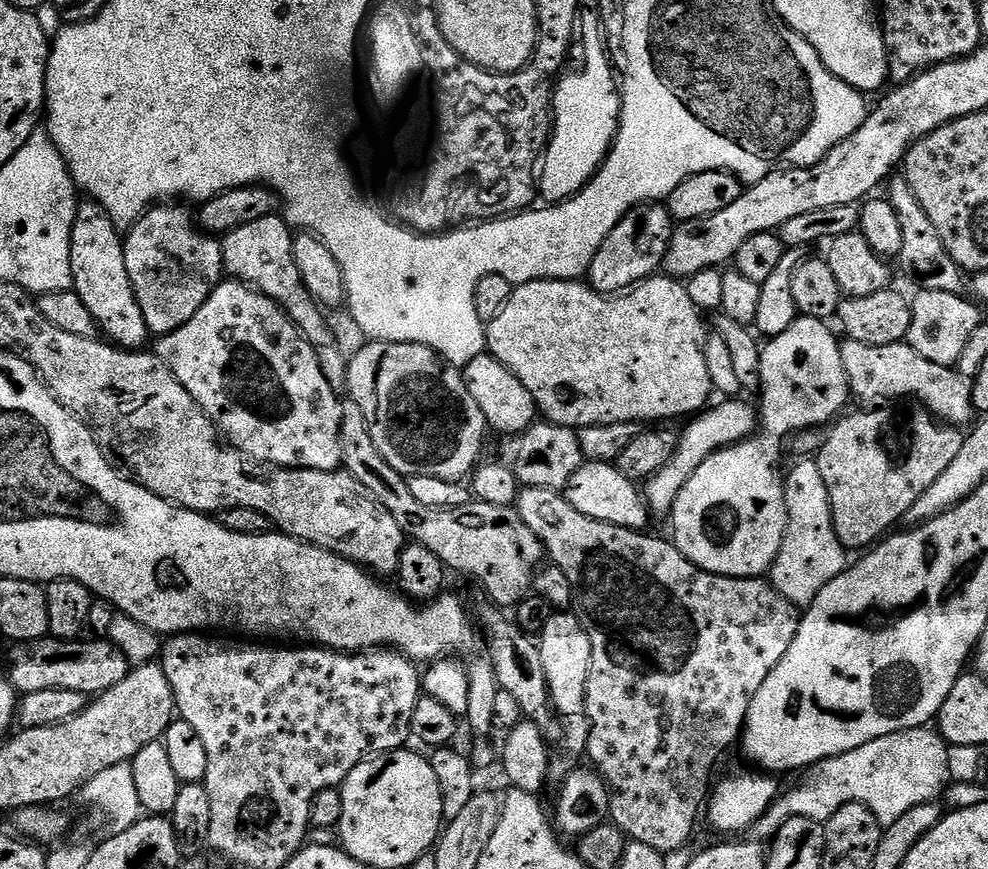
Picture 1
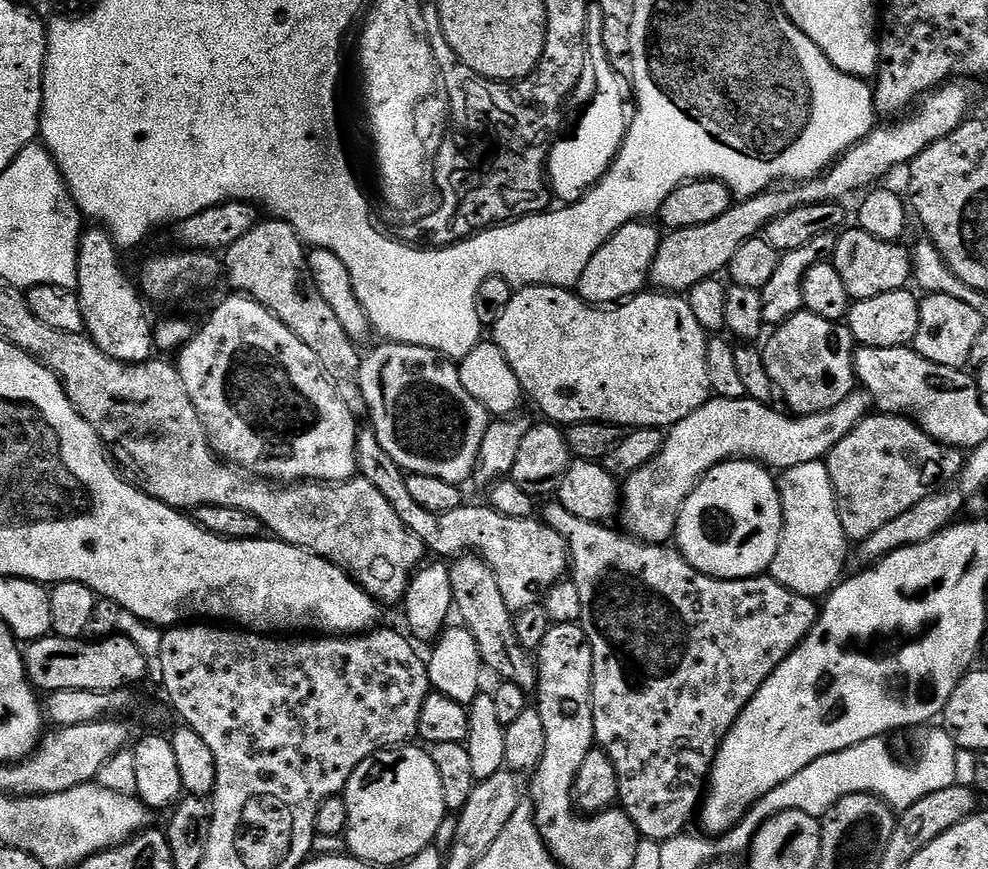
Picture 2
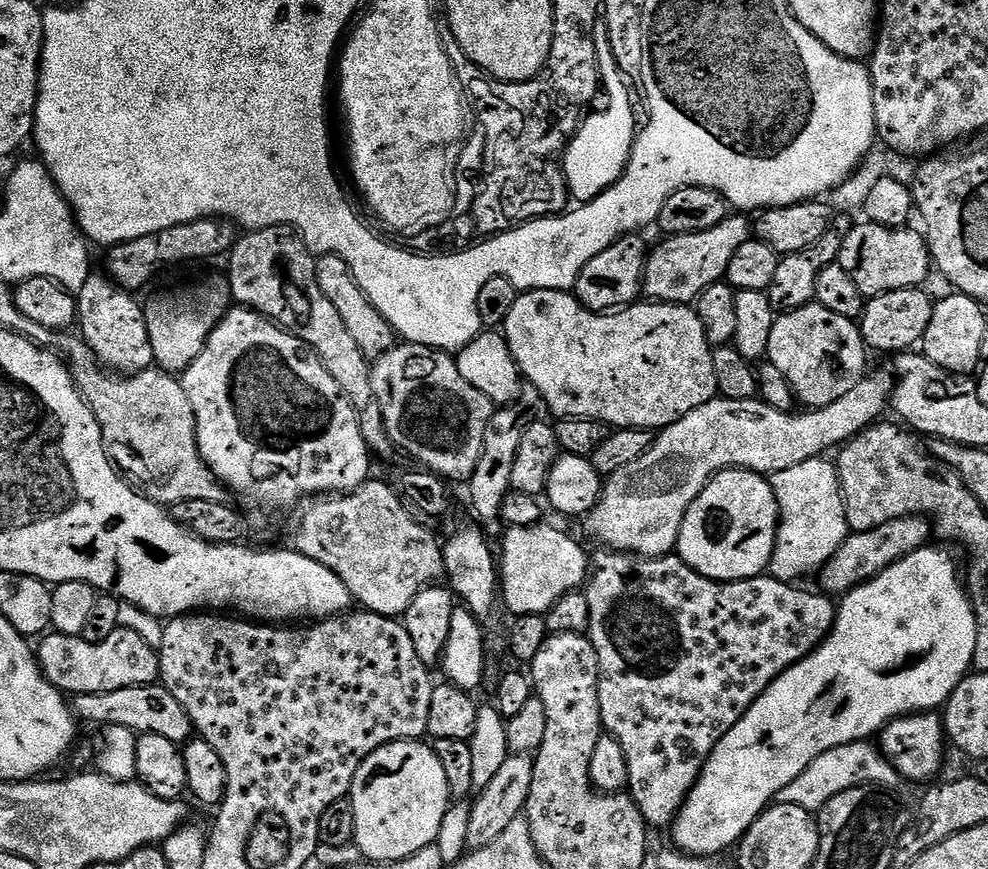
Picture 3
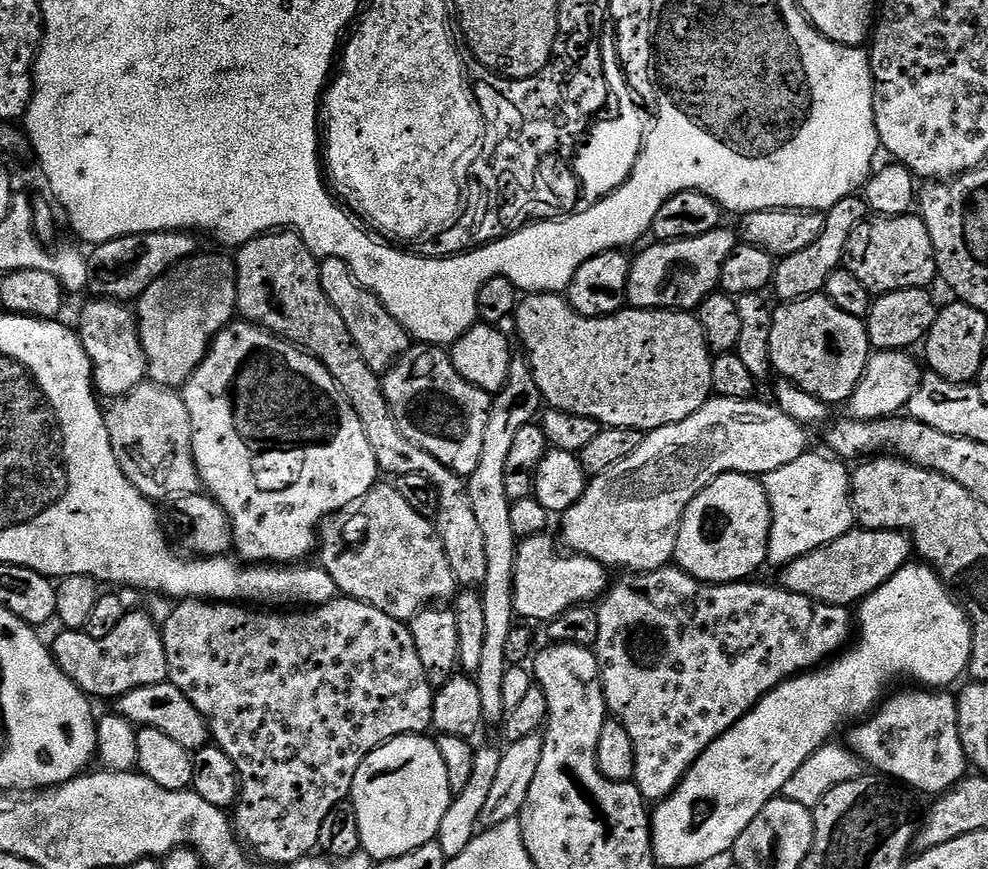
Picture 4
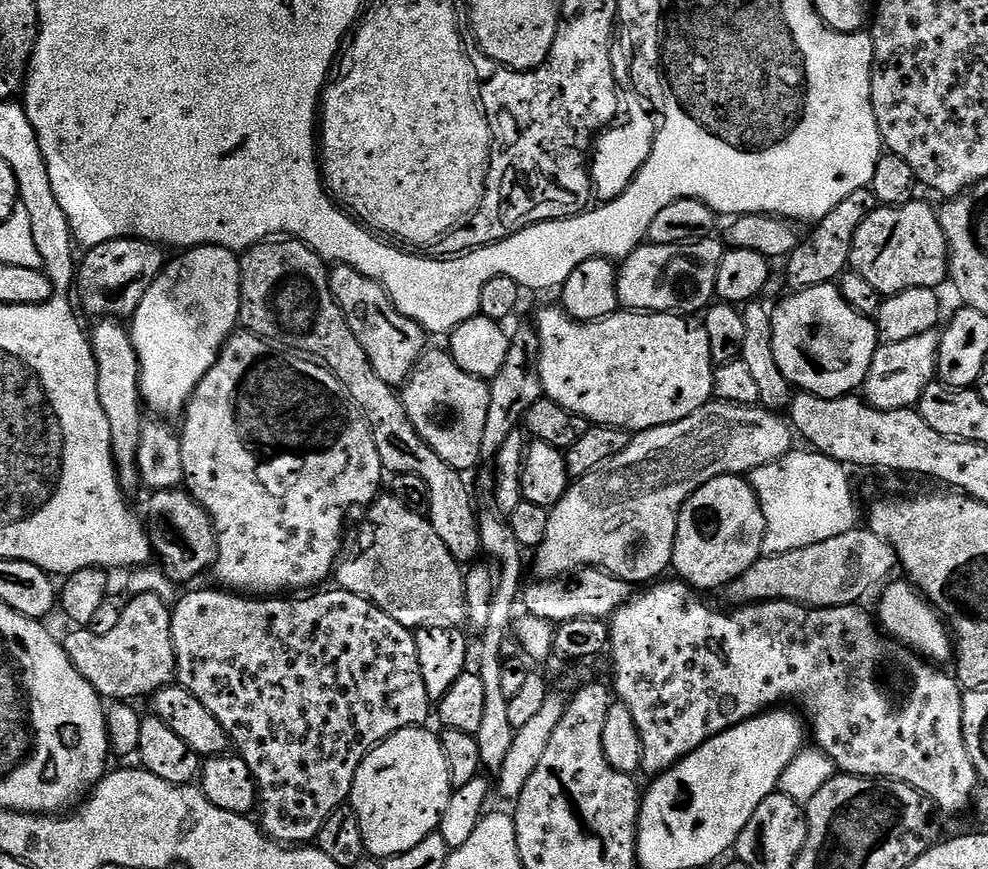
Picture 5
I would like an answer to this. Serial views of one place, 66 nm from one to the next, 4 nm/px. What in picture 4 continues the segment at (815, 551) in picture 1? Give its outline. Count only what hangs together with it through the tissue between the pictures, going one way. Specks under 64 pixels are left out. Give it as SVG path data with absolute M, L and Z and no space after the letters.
M809 450L802 458L794 458L794 462L786 462L786 466L778 466L778 470L770 470L762 477L772 515L769 565L783 566L794 562L794 558L802 558L802 554L810 554L834 542L834 538L842 538L842 534L853 531L856 515L852 513L849 469L824 456Z

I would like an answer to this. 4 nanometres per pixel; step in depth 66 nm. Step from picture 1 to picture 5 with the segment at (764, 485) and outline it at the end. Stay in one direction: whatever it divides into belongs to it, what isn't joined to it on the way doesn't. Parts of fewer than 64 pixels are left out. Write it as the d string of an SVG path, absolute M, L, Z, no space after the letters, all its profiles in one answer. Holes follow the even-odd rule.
M835 283L801 288L788 295L779 301L781 304L772 312L774 359L778 362L778 370L782 370L789 384L800 392L809 392L822 398L853 395L863 385L878 347L875 323L861 312L854 311L844 301ZM743 475L719 476L706 482L706 486L702 486L682 506L676 527L672 568L675 575L685 584L692 585L693 589L723 589L737 576L750 570L750 566L754 566L754 562L760 559L764 551L765 534L766 518L762 518L762 506L754 494L751 483Z

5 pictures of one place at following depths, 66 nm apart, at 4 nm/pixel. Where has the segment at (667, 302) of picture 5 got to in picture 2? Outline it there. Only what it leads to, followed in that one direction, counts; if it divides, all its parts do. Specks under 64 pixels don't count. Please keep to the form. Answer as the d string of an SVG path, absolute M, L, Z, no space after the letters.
M952 78L947 84L932 89L920 97L911 114L895 122L885 123L888 124L885 128L873 128L869 136L862 137L854 147L847 148L831 168L821 172L813 180L781 183L769 188L767 192L760 192L756 196L733 203L732 208L722 214L722 218L706 222L706 226L690 226L686 230L669 231L660 241L658 254L654 254L651 287L669 294L686 294L691 288L698 286L698 282L719 277L727 269L730 258L734 258L738 246L761 235L765 226L774 218L790 214L790 210L801 206L843 201L843 196L883 181L880 179L887 172L894 171L899 164L911 164L915 156L926 150L926 146L938 142L938 138L946 138L946 134L958 130L958 126L964 123L969 115L968 107L972 104L972 88L968 84L971 83Z

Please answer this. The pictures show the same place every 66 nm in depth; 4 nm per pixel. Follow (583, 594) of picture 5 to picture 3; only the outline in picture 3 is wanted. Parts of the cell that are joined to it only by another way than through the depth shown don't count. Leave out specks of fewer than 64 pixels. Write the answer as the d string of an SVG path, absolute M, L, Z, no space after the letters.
M541 522L525 528L508 528L504 541L498 548L498 588L502 593L502 604L512 611L513 617L524 615L544 616L568 592L585 587L590 575L590 554L572 536L567 536L560 528Z

